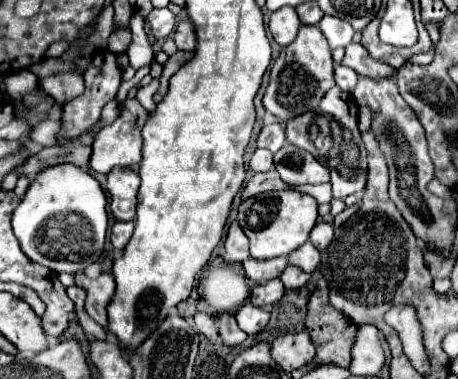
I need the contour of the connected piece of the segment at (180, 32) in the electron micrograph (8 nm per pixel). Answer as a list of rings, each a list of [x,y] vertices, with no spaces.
[[[182,20],[176,26],[176,46],[180,50],[194,50],[196,48],[196,32],[190,20]]]

